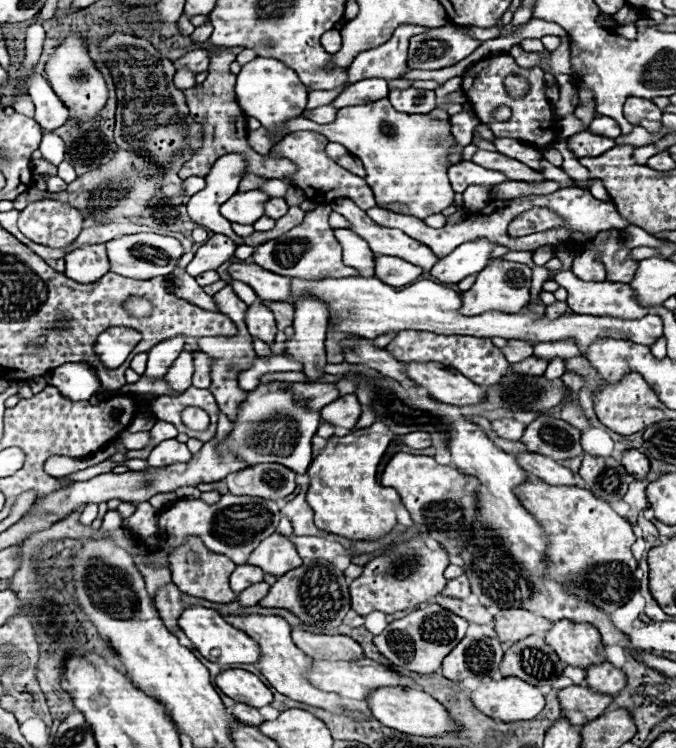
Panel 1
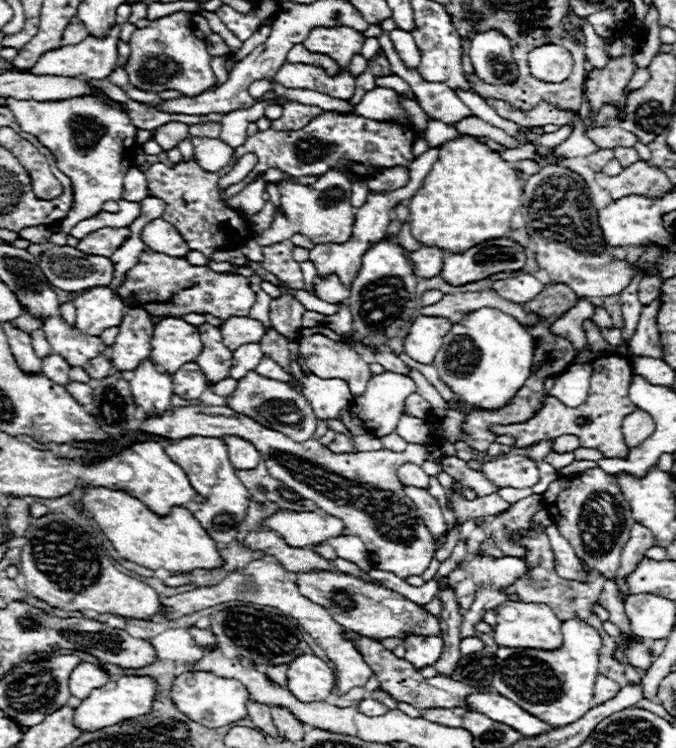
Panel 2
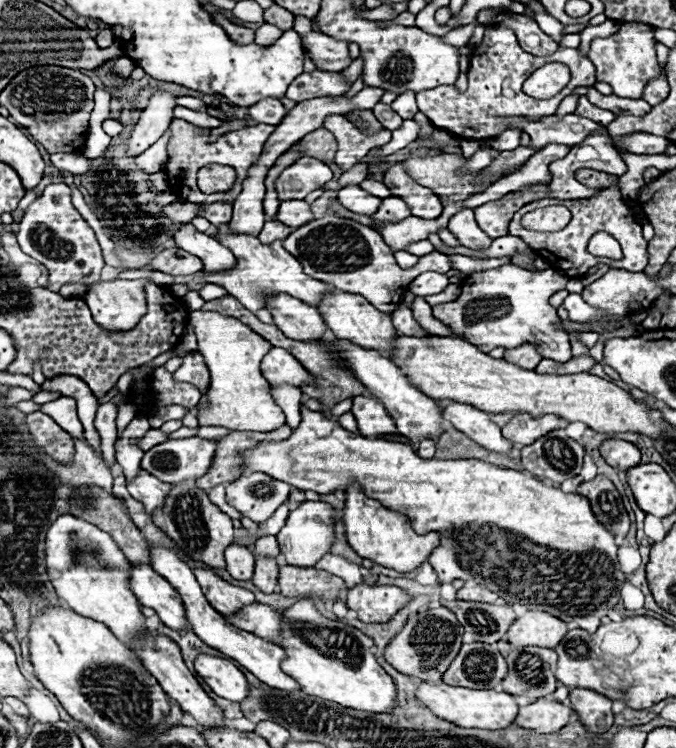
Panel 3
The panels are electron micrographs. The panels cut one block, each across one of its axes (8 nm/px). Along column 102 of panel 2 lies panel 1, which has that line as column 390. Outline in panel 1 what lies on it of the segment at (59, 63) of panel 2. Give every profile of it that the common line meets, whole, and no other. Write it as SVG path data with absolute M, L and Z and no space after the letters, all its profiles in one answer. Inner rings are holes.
M398 26L392 38L382 46L360 52L348 68L350 82L358 82L362 78L400 78L408 72L406 56L408 56L408 40L412 36L429 31L426 26Z

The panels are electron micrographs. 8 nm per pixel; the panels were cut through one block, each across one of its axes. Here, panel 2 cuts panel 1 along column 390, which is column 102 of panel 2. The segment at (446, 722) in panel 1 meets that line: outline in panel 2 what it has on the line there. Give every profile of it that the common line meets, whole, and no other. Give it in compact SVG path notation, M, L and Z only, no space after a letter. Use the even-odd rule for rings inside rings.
M122 676L118 680L114 678L106 686L92 690L92 694L82 700L82 704L74 710L72 722L84 732L96 732L100 728L114 726L124 720L148 714L154 698L156 698L156 682L152 682L148 676Z

